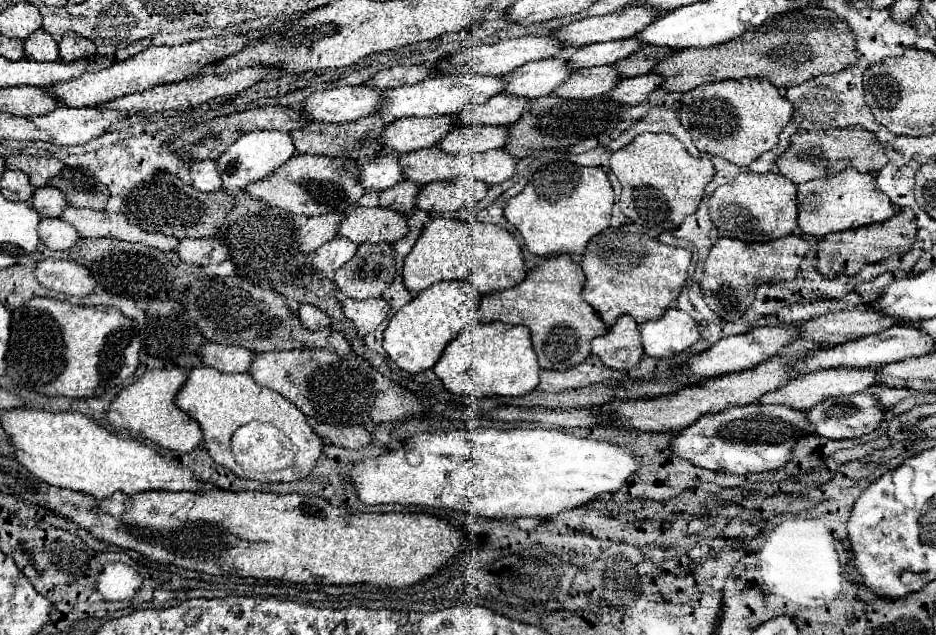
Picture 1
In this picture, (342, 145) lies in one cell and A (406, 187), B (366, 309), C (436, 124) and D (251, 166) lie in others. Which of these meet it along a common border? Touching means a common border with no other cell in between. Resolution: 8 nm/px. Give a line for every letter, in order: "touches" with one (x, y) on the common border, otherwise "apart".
A: apart
B: apart
C: touches (380, 138)
D: touches (292, 142)

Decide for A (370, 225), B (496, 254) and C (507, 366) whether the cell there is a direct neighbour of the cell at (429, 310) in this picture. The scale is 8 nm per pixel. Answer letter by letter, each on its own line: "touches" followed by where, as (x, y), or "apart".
A: apart
B: touches (448, 280)
C: touches (451, 340)

